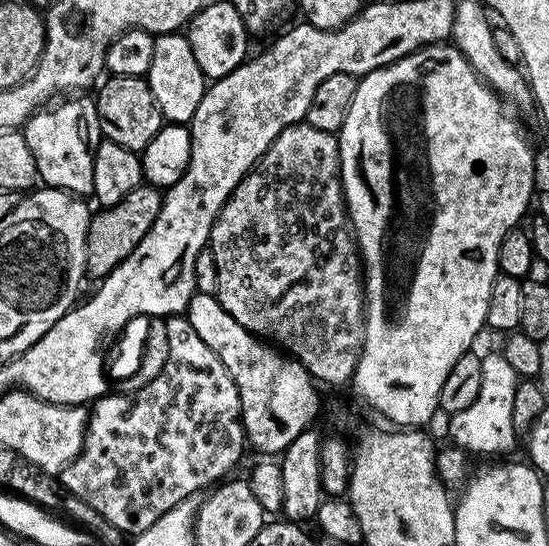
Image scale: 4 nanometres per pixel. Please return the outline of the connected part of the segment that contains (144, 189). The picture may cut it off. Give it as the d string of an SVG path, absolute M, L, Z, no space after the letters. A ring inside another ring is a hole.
M143 183L136 187L136 191L132 191L132 195L120 199L120 203L99 208L91 216L86 232L87 278L107 277L116 267L120 267L120 263L124 263L124 259L128 259L128 255L132 255L132 251L136 251L140 239L144 239L152 223L156 223L156 215L160 215L163 196L163 190L157 185Z

